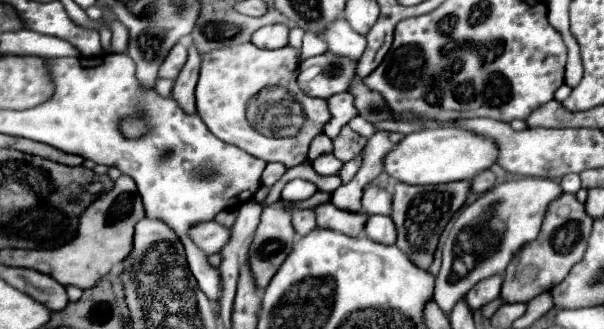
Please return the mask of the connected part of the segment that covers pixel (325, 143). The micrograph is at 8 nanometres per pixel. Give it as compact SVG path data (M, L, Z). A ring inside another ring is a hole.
M321 133L316 136L309 147L308 160L314 161L318 156L322 154L332 153L333 143L332 140L326 136L326 134Z

